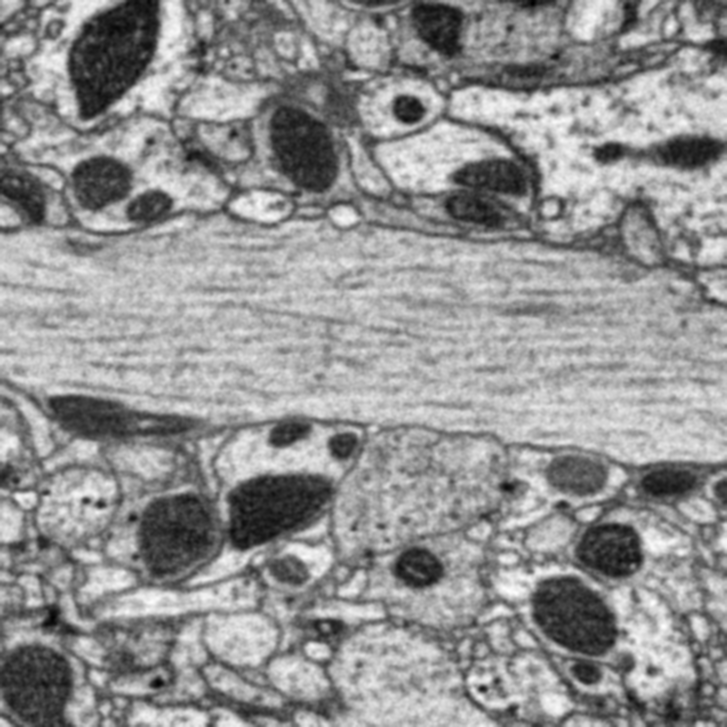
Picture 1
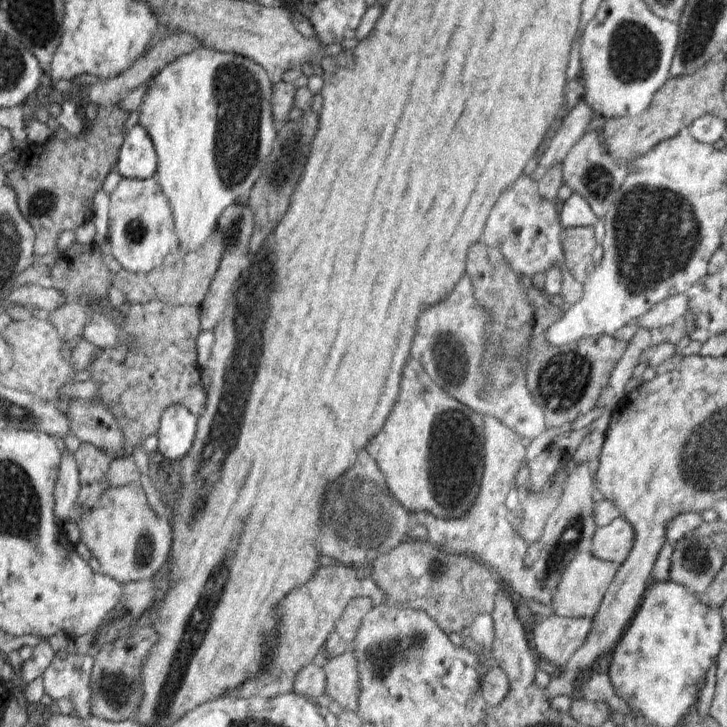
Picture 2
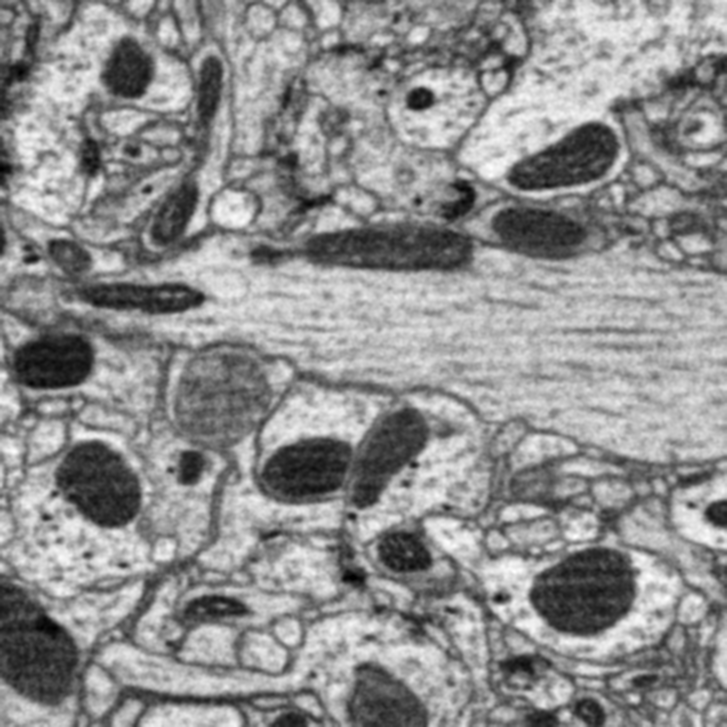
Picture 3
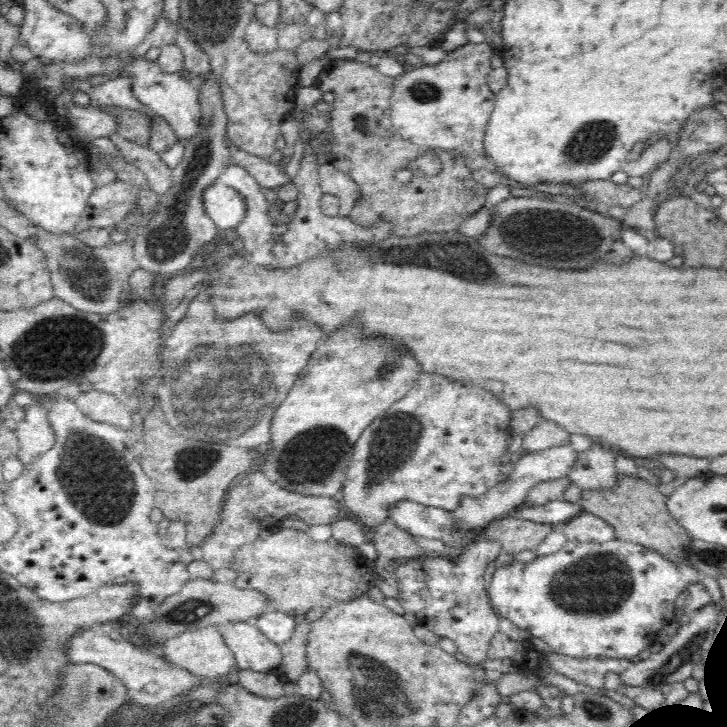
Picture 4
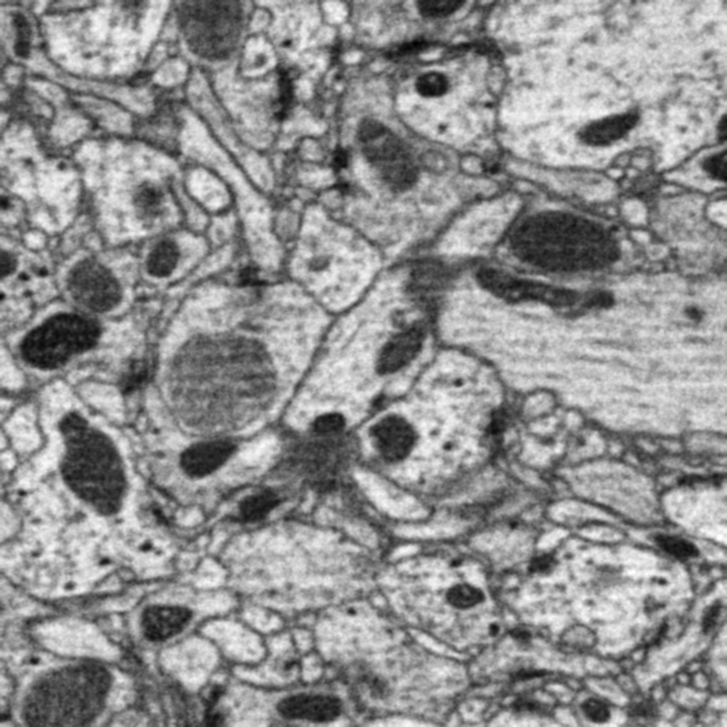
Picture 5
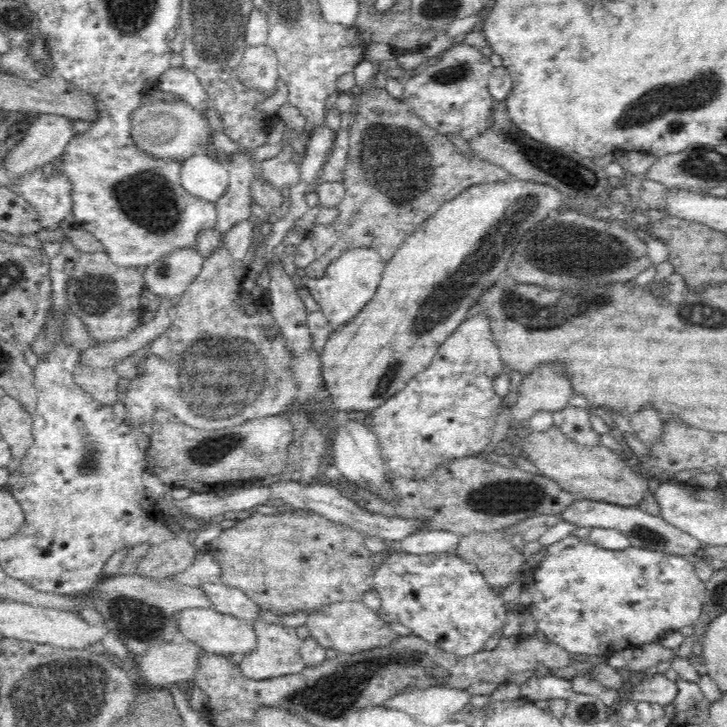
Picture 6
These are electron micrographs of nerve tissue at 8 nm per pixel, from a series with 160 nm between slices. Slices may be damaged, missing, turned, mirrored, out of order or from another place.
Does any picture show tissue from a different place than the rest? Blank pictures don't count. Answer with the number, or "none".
none

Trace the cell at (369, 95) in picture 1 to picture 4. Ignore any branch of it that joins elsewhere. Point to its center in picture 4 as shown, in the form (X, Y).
(446, 107)

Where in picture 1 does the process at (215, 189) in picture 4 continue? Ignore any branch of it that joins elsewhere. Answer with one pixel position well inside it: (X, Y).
(268, 206)

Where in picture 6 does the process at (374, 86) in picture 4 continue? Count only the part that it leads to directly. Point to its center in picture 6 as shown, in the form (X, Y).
(399, 171)

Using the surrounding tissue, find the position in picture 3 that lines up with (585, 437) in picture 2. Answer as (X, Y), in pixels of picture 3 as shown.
(364, 597)

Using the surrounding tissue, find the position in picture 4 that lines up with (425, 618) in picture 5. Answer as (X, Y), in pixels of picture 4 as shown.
(425, 618)

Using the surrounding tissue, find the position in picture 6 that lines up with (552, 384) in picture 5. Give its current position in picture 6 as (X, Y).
(552, 386)

